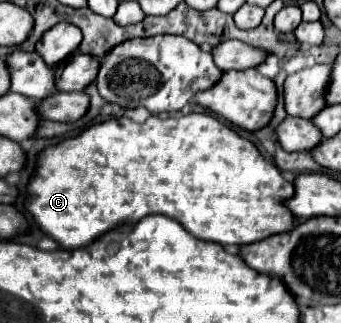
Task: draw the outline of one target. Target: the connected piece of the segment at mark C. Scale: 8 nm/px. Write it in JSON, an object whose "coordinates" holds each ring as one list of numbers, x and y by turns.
{"coordinates":[[205,112,179,118,149,116,145,122,121,116,95,124,73,140,49,146,37,160,37,172,27,192,29,198,25,206,33,220,63,248,89,246,103,234,131,228,149,214,169,216,195,238,223,246,253,244,295,226,295,216,283,206,283,202,295,194,293,184,281,176,275,164,261,156,251,140,239,136,231,126]]}

